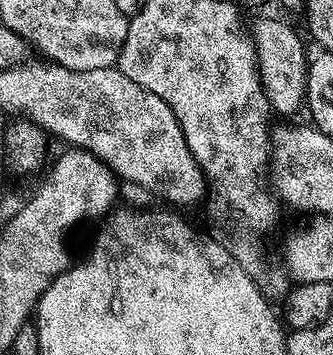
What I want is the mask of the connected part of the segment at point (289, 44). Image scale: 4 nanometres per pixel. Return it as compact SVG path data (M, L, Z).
M259 20L250 29L255 43L255 57L259 63L259 77L271 103L272 113L291 118L298 108L304 107L307 99L307 66L309 55L303 49L303 40L283 20Z

